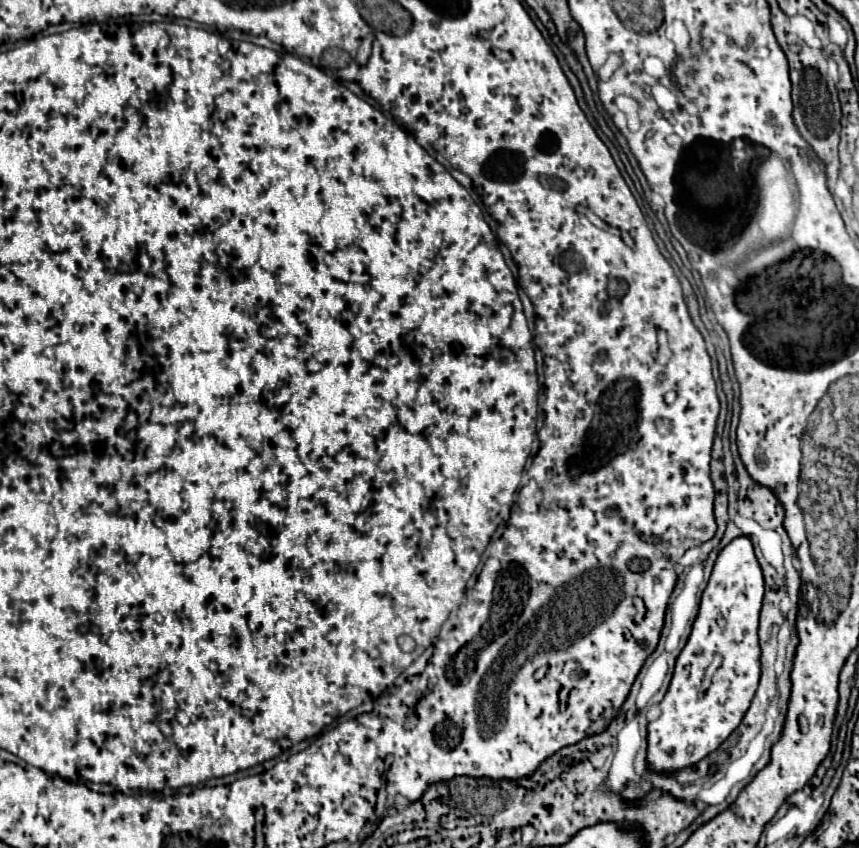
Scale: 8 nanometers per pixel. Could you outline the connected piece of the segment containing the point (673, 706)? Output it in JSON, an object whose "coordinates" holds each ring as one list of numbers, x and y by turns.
{"coordinates":[[736,537,716,559,702,595,700,613,692,625,686,647,676,659,668,693,660,703,662,715,648,723,646,761,650,771,672,775,678,773,678,769,696,765,716,751,740,725,760,679,758,627,764,591,762,569,750,539]]}

